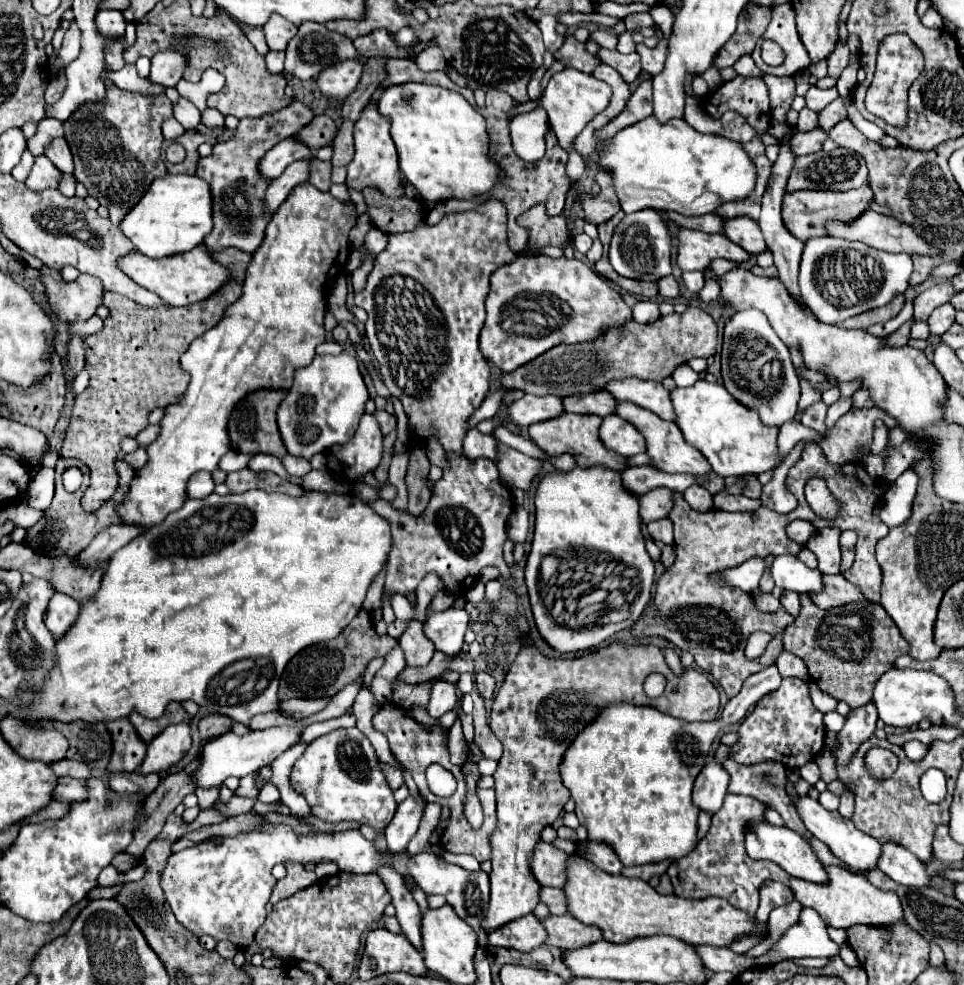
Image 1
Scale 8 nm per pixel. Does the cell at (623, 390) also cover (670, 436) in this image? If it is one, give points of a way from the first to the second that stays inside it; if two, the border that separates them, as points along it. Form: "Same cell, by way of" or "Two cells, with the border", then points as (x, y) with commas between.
Two cells, with the border (617, 402), (627, 401), (628, 403), (639, 405), (642, 409), (648, 409), (648, 411), (655, 413), (664, 421), (676, 423)

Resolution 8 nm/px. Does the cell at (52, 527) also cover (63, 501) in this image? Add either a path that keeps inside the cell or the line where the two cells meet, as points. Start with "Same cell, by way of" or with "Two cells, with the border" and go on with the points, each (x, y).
Same cell, by way of (62, 515)

